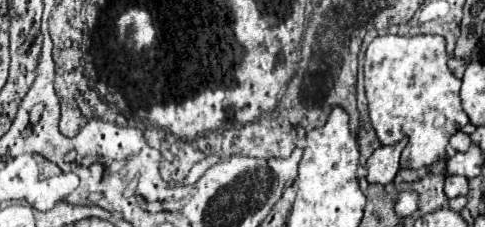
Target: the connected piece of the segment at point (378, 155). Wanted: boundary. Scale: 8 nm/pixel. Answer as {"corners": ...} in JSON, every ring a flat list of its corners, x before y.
{"corners":[[401,139,395,145,379,147,369,159,367,159,367,181,369,183,391,183,399,171,399,155,403,147,407,145,407,139]]}

